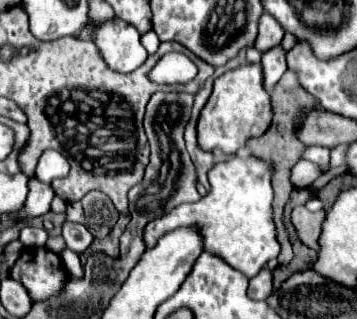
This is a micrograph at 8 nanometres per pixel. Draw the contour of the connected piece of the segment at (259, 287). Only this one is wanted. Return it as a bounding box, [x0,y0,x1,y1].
[248,270,272,300]

